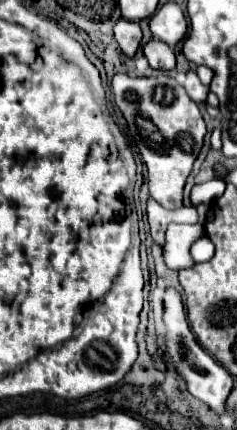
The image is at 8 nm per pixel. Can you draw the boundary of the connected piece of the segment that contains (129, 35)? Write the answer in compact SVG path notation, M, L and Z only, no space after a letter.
M120 19L120 21L114 25L114 35L116 35L116 41L118 41L118 45L120 45L120 51L122 51L126 57L134 57L134 53L138 51L140 39L142 39L142 31L140 31L138 23Z

